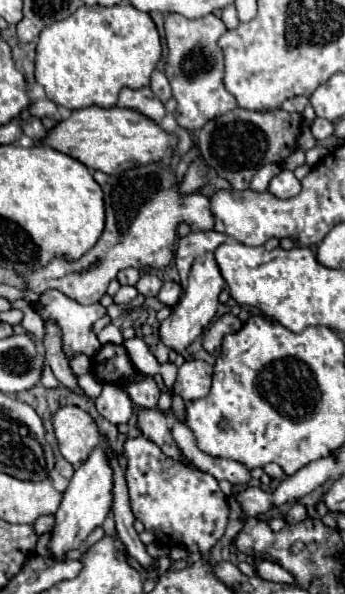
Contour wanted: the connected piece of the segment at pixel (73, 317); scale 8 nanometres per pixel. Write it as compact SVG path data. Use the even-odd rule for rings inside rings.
M52 289L40 295L36 311L44 321L52 319L60 325L64 337L62 341L70 357L76 357L80 353L92 357L102 347L96 333L92 331L94 321L98 321L106 313L100 303L80 305L78 301Z

